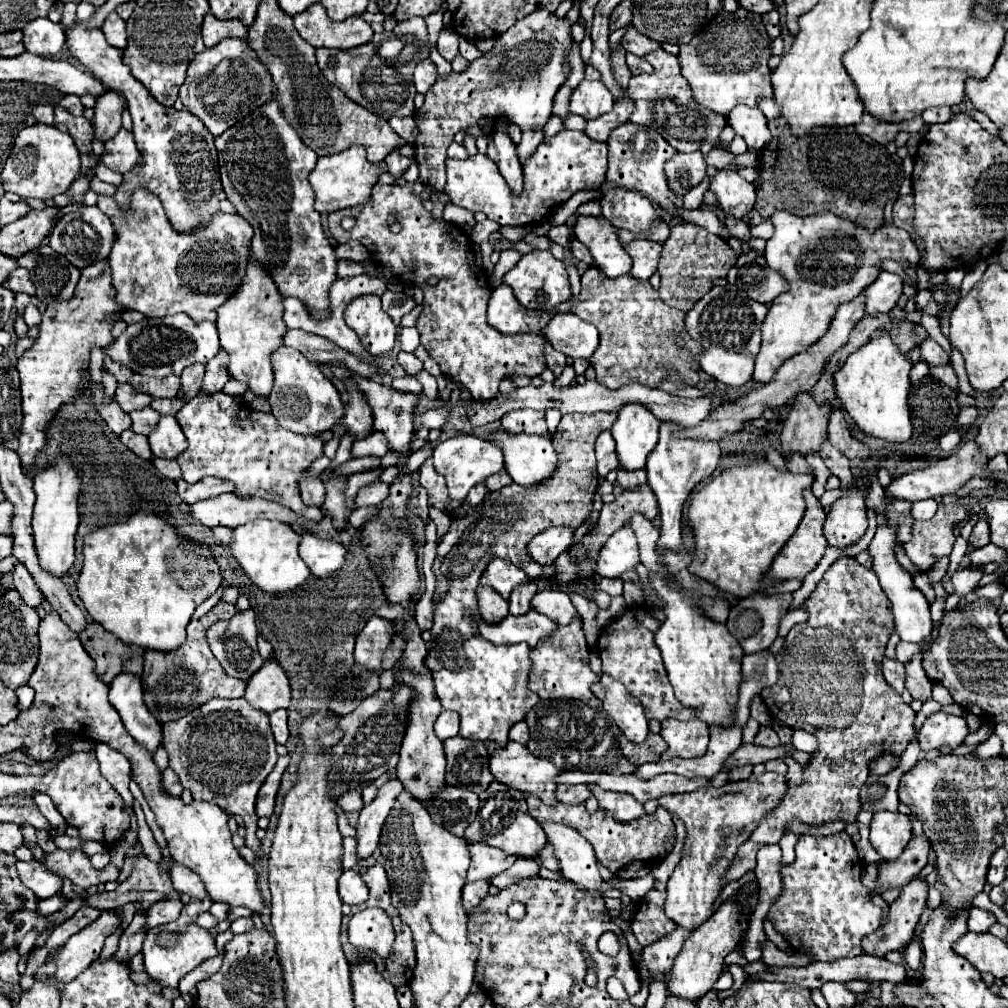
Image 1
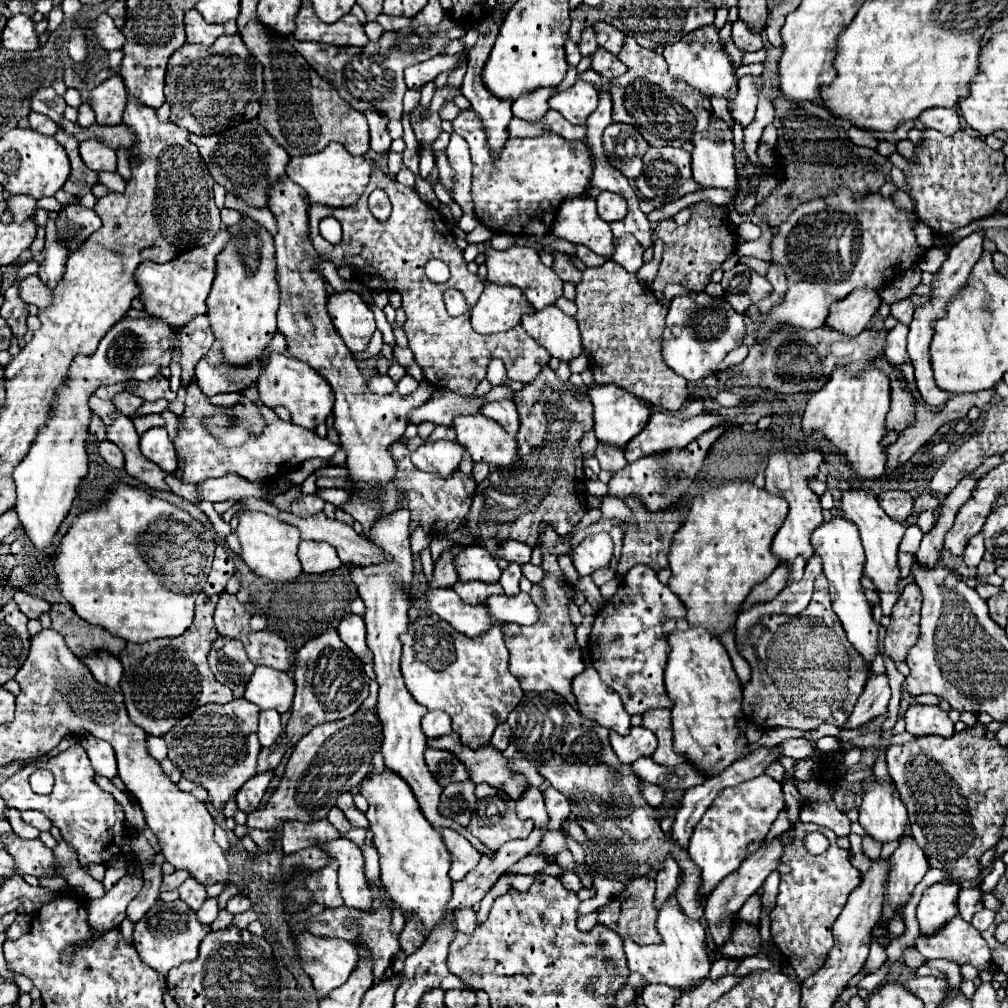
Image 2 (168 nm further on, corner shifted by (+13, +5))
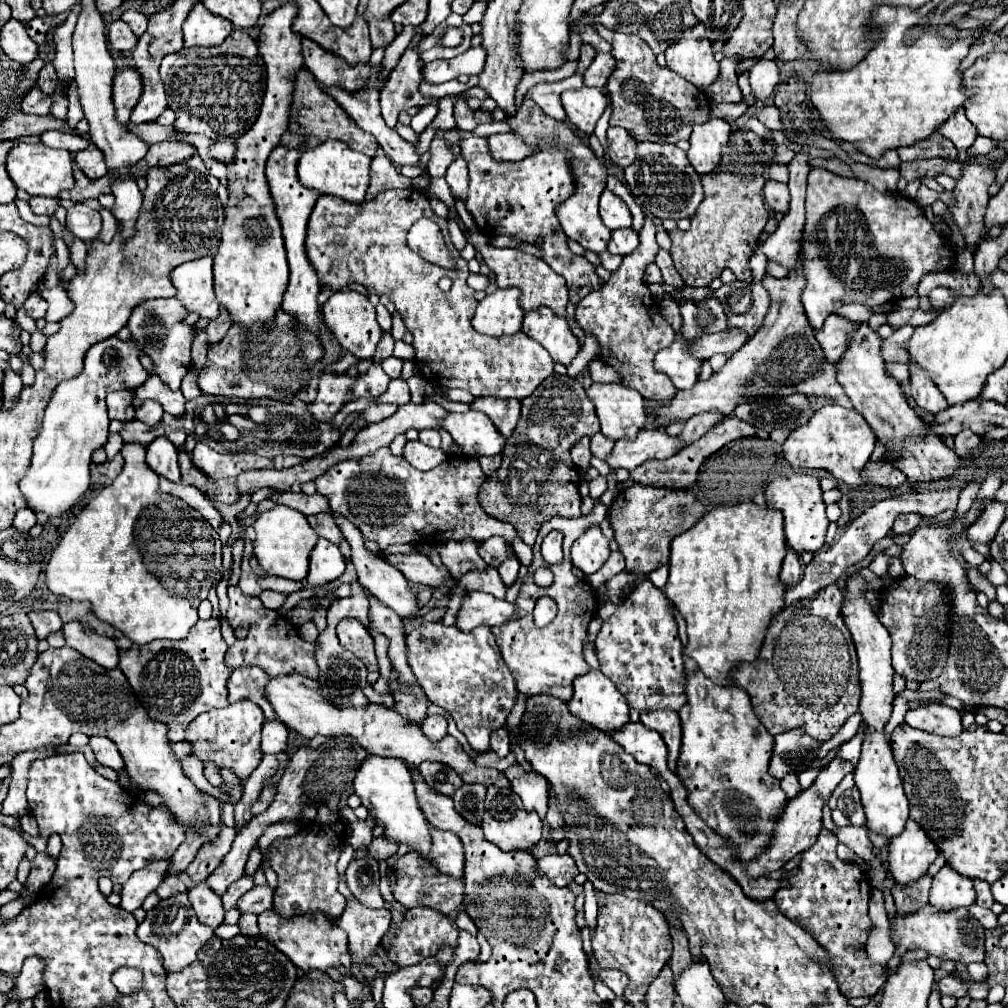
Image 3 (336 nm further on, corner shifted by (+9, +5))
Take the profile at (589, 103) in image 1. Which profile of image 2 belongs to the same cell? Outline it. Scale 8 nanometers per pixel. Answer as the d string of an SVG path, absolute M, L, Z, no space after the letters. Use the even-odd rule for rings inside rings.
M578 80L570 90L554 94L548 104L552 110L558 110L568 122L584 124L598 106L598 92L590 82Z

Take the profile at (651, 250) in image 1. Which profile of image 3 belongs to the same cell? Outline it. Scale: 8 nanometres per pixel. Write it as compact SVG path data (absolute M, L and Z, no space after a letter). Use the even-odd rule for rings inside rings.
M628 228L628 230L616 230L612 232L610 240L608 240L608 252L610 254L622 254L628 256L638 248L638 234Z

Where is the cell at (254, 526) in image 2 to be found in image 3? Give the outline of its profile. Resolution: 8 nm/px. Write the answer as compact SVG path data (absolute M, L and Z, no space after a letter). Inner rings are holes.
M274 506L272 510L258 516L256 524L256 542L254 542L254 556L260 568L268 576L280 576L288 580L304 580L308 574L308 560L310 552L320 540L320 536L310 528L306 516L298 510L288 506Z

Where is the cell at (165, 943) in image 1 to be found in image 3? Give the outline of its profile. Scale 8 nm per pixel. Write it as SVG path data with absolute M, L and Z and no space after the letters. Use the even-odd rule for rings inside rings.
M158 906L154 910L150 910L144 918L144 922L138 926L138 938L146 944L152 944L164 958L164 968L166 970L182 970L186 968L188 964L192 964L200 952L200 948L212 938L214 930L208 928L208 926L202 926L196 918L196 912L194 908L176 908L176 910L168 910L166 906Z

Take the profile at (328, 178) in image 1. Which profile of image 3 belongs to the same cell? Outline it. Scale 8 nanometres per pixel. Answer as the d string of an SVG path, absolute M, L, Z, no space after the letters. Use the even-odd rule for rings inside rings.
M326 140L324 144L320 144L312 150L306 150L302 154L302 158L298 162L298 176L300 176L300 182L308 188L314 188L322 194L338 196L346 202L360 204L366 196L368 182L370 182L370 156L354 152L342 142Z

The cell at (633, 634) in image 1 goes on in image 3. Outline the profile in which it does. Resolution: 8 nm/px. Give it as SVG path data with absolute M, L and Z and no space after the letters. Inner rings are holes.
M650 580L638 584L596 636L600 670L614 682L630 708L680 710L686 704L683 645L672 616L672 604Z

